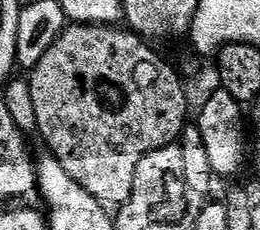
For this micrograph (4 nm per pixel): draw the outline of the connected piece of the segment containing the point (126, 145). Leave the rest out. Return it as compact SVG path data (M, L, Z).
M112 25L65 26L46 57L30 71L36 131L44 138L45 148L86 193L105 205L126 202L134 189L138 161L154 149L177 142L186 126L184 118L190 115L186 87L180 84L179 73L159 59L139 35L128 29L116 30L120 29Z

